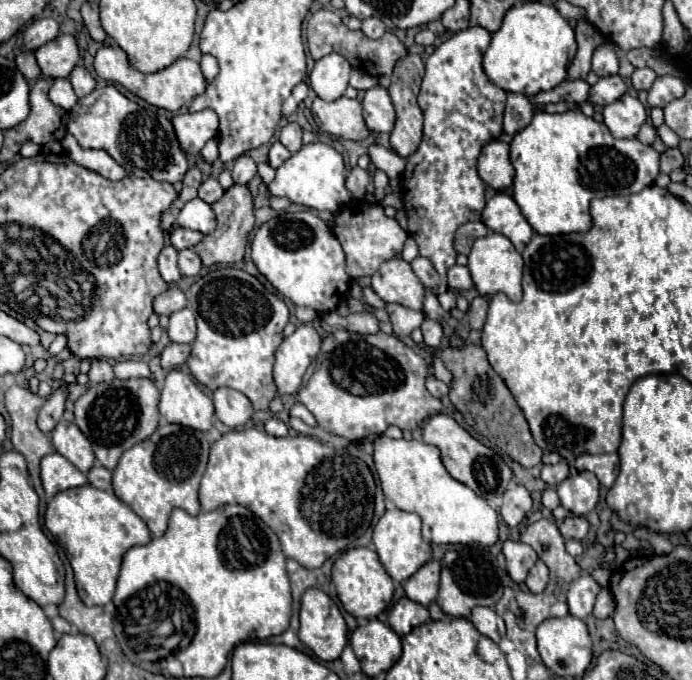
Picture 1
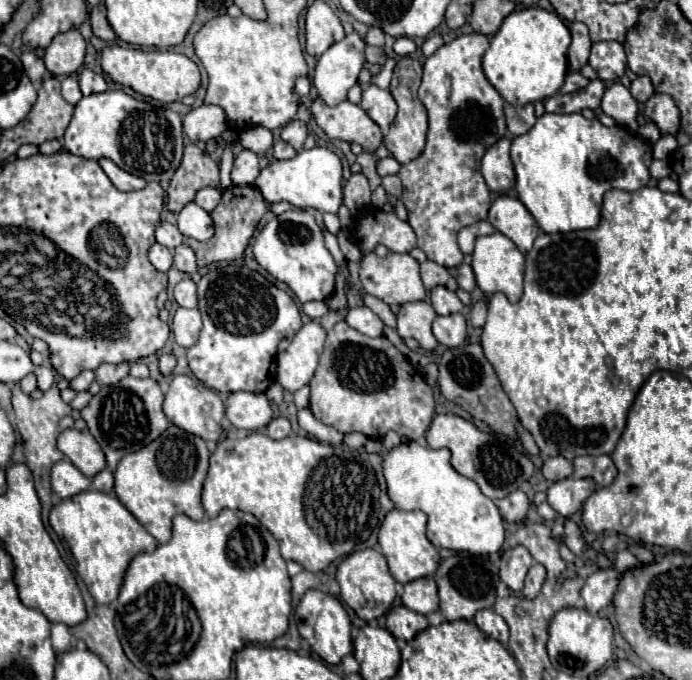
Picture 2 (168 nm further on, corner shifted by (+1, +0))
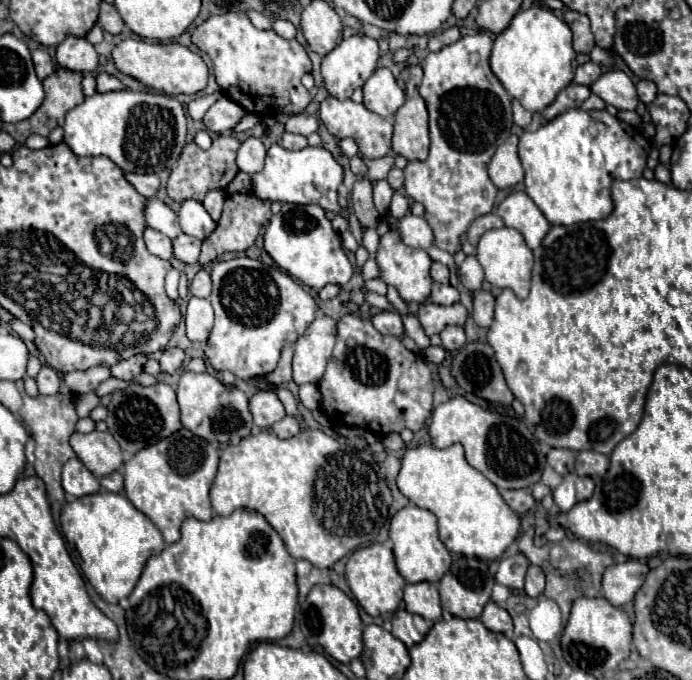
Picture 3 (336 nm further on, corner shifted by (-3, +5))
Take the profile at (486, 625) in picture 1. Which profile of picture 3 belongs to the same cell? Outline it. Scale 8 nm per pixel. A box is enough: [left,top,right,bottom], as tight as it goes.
[480,602,512,638]

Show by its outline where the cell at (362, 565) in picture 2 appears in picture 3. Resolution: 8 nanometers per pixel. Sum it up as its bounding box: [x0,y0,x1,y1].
[346,544,406,616]

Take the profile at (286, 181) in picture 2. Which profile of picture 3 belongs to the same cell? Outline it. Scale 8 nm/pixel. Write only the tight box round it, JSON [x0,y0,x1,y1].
[226,144,342,210]

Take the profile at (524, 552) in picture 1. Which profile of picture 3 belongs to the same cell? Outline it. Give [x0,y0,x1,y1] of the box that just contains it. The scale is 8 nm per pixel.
[496,552,528,590]

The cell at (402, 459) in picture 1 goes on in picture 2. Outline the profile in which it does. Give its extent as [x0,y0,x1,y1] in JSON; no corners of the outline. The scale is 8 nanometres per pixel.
[382,441,504,555]

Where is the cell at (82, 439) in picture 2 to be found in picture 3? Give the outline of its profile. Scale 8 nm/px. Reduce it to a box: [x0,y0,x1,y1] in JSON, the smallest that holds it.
[70,432,124,478]

